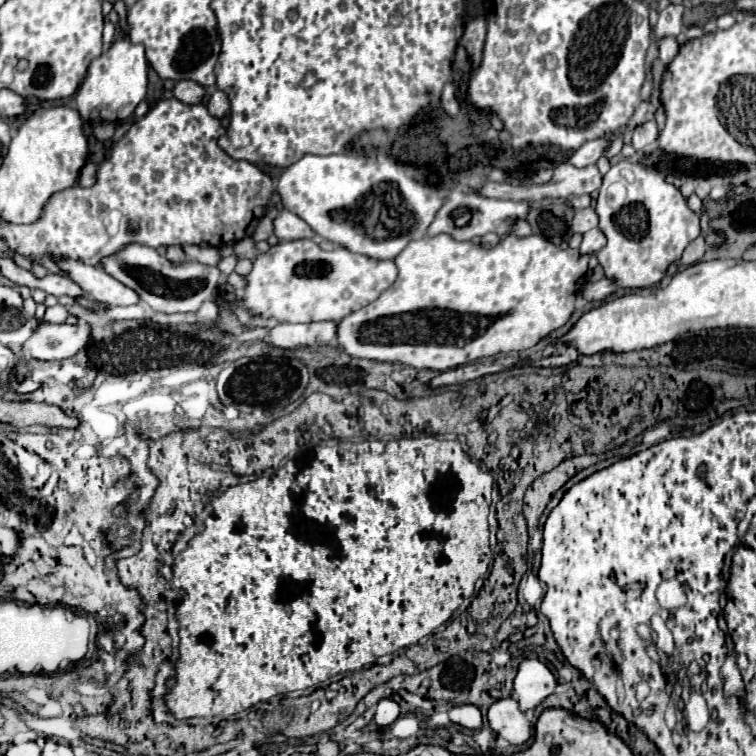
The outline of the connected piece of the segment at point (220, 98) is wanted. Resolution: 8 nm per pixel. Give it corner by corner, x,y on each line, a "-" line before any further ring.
216,89
216,91
210,95
206,107
208,107
208,111
210,111
214,117
218,117
218,119
230,113
230,101
228,101
226,93
220,91
220,89

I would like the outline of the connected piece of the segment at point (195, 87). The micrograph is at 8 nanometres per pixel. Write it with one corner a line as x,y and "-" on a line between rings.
178,81
174,87
174,97
182,103
200,103
204,93
204,87
194,81

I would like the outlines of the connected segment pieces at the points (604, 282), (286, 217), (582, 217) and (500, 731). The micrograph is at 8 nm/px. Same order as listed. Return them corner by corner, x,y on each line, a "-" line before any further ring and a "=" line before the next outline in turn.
600,279
596,283
584,285
584,299
586,301
604,301
608,295
612,295
618,287
614,287
614,279
=
280,211
278,219
274,219
274,235
282,241
286,239
312,239
316,237
310,225
290,211
=
586,207
586,209
576,211
570,227
574,233
586,233
586,231
598,227
598,215
596,215
594,207
=
512,697
498,699
490,705
488,723
496,735
502,735
512,745
522,745
530,739
530,721

